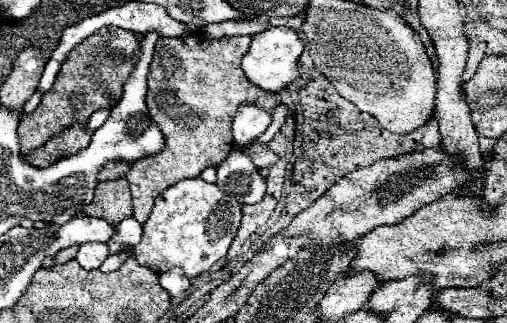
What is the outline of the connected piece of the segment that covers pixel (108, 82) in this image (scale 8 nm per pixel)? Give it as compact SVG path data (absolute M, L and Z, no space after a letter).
M104 27L76 45L66 61L62 63L56 81L50 91L42 95L40 105L30 113L22 115L18 127L18 139L22 151L32 151L42 147L52 135L60 133L72 121L88 121L98 109L116 105L122 95L122 85L136 65L136 47L140 47L138 37L132 31L118 27Z

